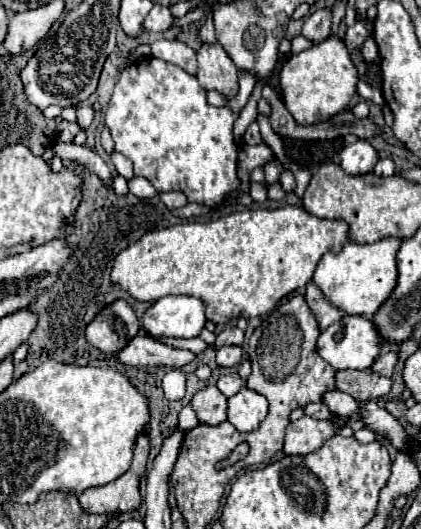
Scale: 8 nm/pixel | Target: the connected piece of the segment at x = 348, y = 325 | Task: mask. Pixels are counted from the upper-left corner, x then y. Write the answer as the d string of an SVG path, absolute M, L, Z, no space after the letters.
M343 315L341 321L321 331L315 349L333 369L369 369L383 349L383 339L367 317Z

